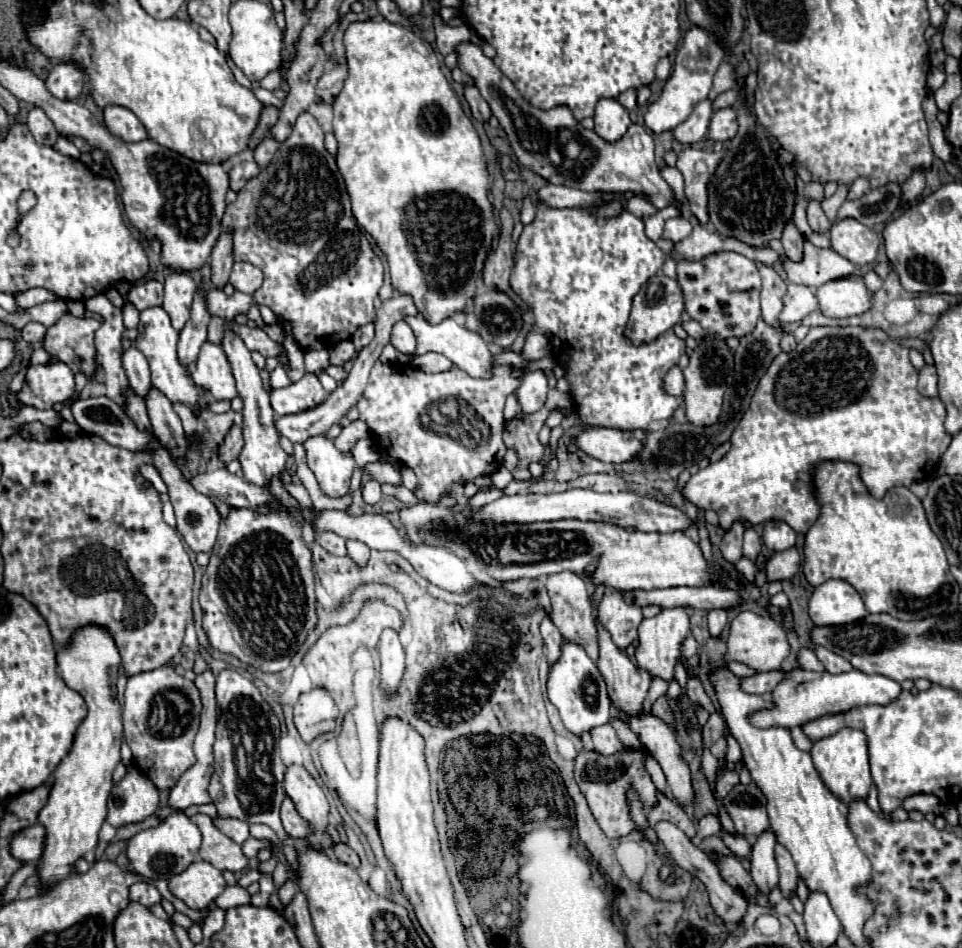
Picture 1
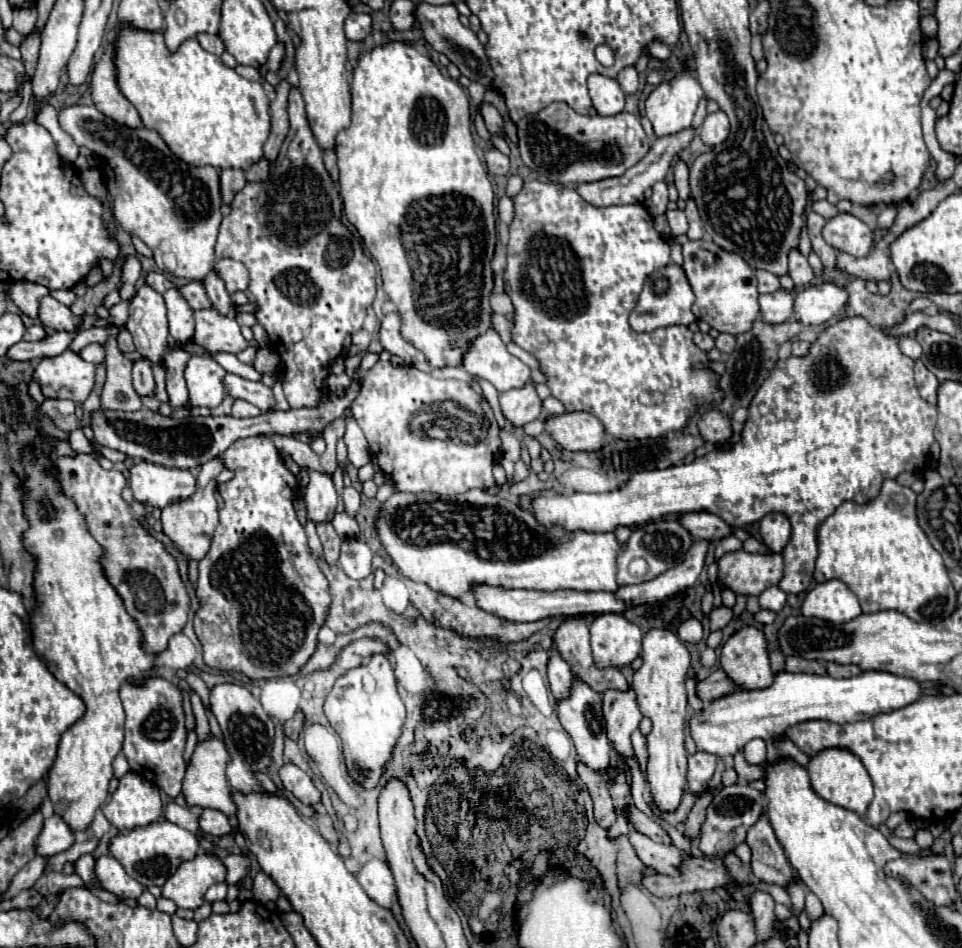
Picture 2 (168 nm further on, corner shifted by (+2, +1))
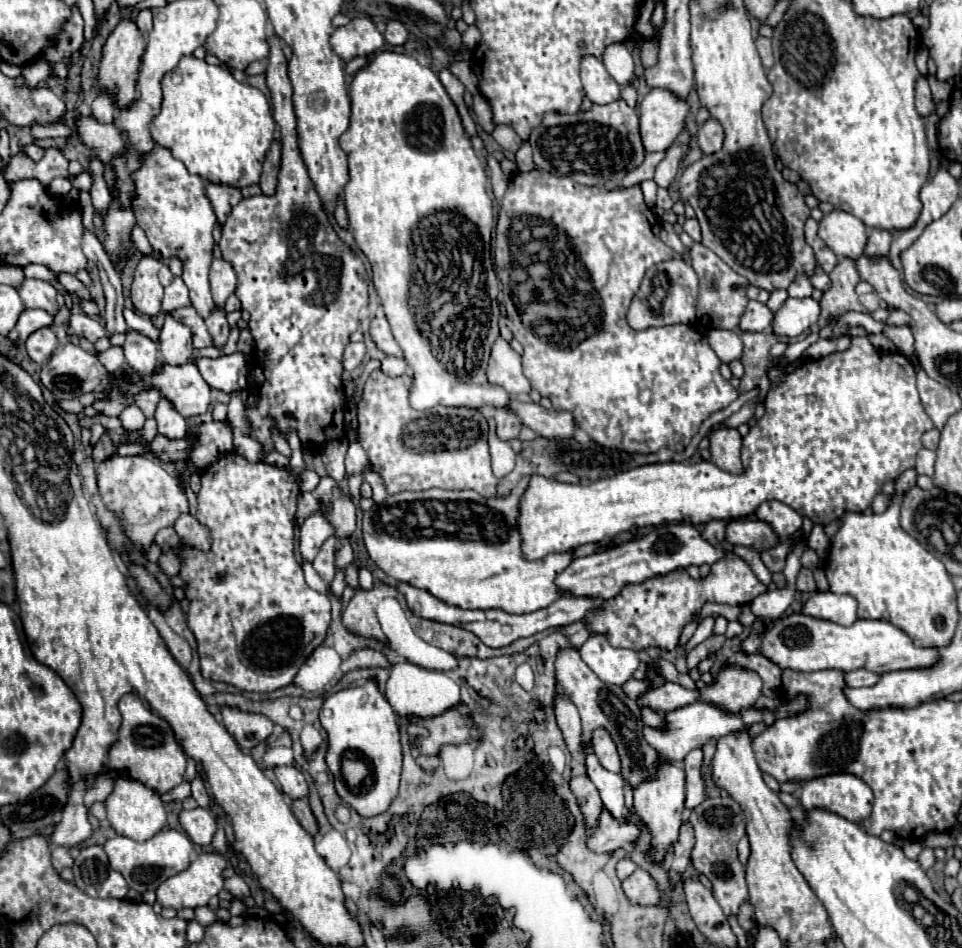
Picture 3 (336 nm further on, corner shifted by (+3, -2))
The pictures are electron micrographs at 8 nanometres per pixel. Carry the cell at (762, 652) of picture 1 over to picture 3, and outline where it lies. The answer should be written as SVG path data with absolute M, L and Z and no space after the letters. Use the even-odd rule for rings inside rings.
M724 665L710 685L704 685L700 701L714 703L726 711L740 711L758 701L762 679L756 671L740 665Z

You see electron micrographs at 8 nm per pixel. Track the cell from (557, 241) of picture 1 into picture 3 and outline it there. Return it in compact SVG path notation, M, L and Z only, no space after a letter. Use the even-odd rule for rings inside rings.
M534 169L528 173L520 173L514 179L510 179L508 191L502 199L502 207L500 207L500 217L498 217L498 227L496 227L496 247L494 247L494 265L498 269L498 273L506 273L506 287L504 287L504 295L508 297L508 305L506 305L506 313L508 313L508 327L514 335L514 339L518 339L524 347L522 353L522 367L524 367L524 375L530 379L532 387L540 391L540 395L546 395L554 409L558 411L570 411L576 419L576 425L586 431L598 445L602 447L610 447L610 449L620 449L620 451L628 451L628 453L656 453L662 447L668 447L672 451L682 453L686 449L686 445L690 443L690 439L698 433L700 425L716 411L728 407L736 397L736 389L730 385L730 381L726 381L724 377L720 377L720 359L716 357L716 353L712 351L712 347L708 345L706 337L702 337L698 331L694 331L690 325L672 325L672 327L664 327L664 331L660 331L660 345L658 343L658 331L634 331L628 323L626 323L626 303L632 301L632 297L636 295L642 277L644 277L644 269L660 263L660 261L670 261L674 259L674 251L662 243L660 235L658 235L660 223L656 219L656 215L646 207L644 199L642 199L642 191L640 187L622 187L622 189L606 189L606 187L588 187L588 185L580 185L576 181L572 181L570 177L554 177L546 171ZM524 231L532 231L532 239L524 243Z

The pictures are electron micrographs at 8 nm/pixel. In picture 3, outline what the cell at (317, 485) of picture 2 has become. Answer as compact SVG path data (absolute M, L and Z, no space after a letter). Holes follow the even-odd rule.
M324 511L312 513L300 527L300 553L304 561L314 561L322 543L334 535L334 525L328 521Z

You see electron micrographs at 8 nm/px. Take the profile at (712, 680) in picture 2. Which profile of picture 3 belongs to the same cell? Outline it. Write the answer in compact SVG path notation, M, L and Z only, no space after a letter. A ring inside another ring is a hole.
M664 683L662 687L658 687L654 691L642 693L638 699L638 705L648 705L656 711L670 713L674 709L694 703L696 699L700 699L700 689L686 689L678 683Z

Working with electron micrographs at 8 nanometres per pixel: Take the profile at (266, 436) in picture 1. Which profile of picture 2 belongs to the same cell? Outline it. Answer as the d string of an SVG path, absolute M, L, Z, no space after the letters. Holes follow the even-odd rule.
M263 436L237 440L219 458L223 466L233 472L233 478L217 486L225 506L219 510L219 526L211 550L199 562L199 580L195 588L199 598L195 634L203 644L205 664L215 670L243 672L251 680L297 674L317 648L317 632L325 624L331 604L325 576L321 574L317 560L311 556L305 530L295 516L293 500L299 494L299 482L285 468L273 442ZM247 600L255 600L255 614L249 610Z

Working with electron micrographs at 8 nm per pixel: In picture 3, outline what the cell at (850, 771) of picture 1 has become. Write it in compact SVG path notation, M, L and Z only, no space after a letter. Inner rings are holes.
M852 773L808 779L800 795L802 809L822 807L848 821L862 823L872 811L872 789Z

